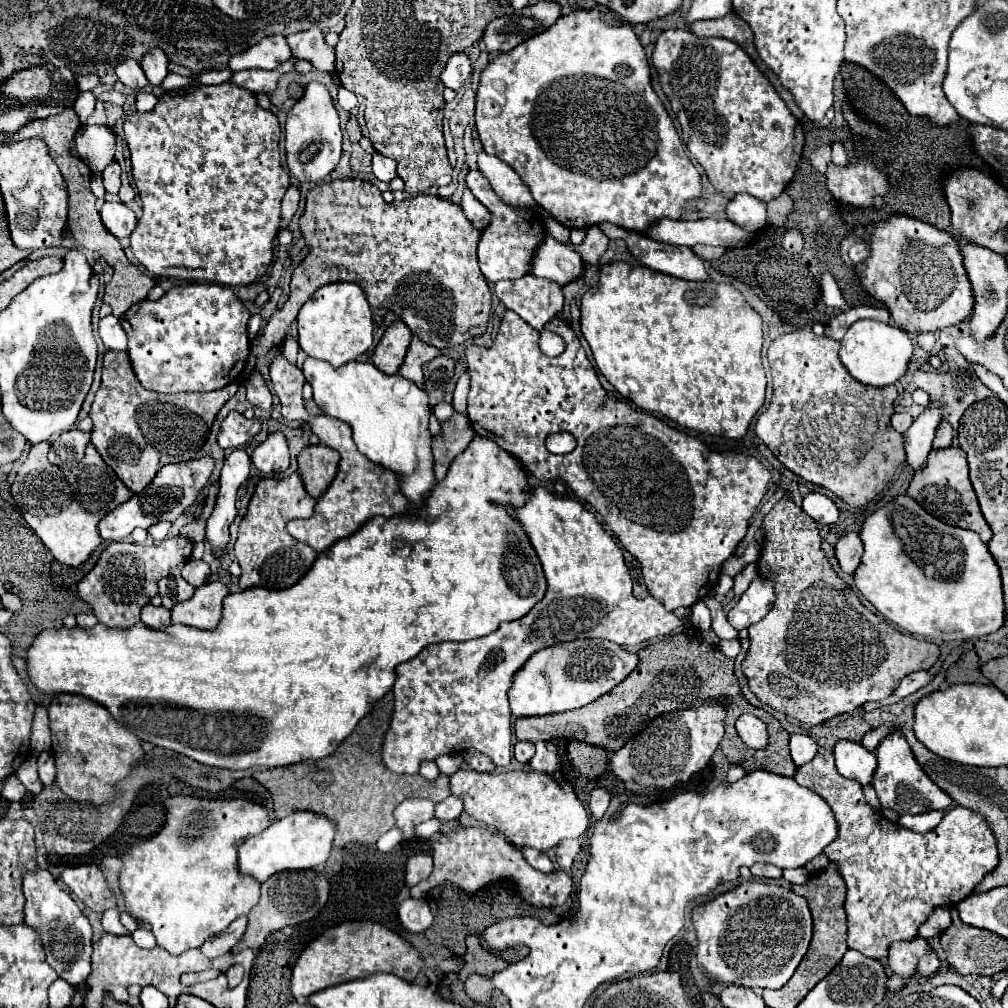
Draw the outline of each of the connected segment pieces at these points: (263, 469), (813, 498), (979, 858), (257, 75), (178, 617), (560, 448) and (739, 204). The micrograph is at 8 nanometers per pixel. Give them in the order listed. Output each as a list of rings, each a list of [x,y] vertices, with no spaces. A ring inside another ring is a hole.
[[[268,435],[268,439],[254,449],[252,463],[260,473],[284,473],[290,465],[290,451],[284,435]]]
[[[812,491],[804,497],[802,509],[806,515],[810,515],[816,523],[822,523],[822,525],[834,525],[840,515],[834,501],[828,495],[818,491]]]
[[[822,747],[810,763],[796,769],[794,779],[816,791],[834,811],[840,835],[824,853],[838,865],[848,885],[844,905],[848,913],[848,947],[868,957],[884,961],[892,943],[914,941],[918,927],[936,907],[966,899],[978,881],[998,865],[996,839],[988,823],[962,805],[950,809],[934,831],[914,833],[874,811],[864,801],[862,785],[842,777],[836,771],[834,755]]]
[[[296,57],[288,59],[286,63],[282,63],[278,69],[274,71],[262,71],[262,69],[250,69],[250,71],[240,71],[240,73],[234,73],[230,77],[230,83],[242,87],[242,89],[248,89],[252,93],[272,93],[276,89],[276,81],[294,69],[294,63],[296,63]]]
[[[208,581],[204,585],[200,585],[194,591],[192,599],[180,601],[174,605],[172,609],[172,623],[182,623],[182,625],[190,625],[190,627],[198,627],[198,629],[214,629],[220,623],[222,617],[222,599],[228,595],[228,587],[220,581]]]
[[[560,432],[548,436],[546,447],[554,454],[569,453],[576,447],[576,440],[573,436],[570,436],[570,433]]]
[[[740,193],[734,199],[730,199],[726,207],[726,217],[740,225],[742,229],[748,231],[762,229],[766,225],[766,203],[746,193]]]

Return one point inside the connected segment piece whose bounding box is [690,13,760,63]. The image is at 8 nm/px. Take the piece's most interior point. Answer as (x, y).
(731, 27)

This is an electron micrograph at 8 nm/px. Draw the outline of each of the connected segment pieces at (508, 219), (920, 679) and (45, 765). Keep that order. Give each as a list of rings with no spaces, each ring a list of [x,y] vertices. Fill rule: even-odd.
[[[468,171],[466,173],[466,187],[472,191],[472,195],[492,213],[490,225],[484,229],[478,245],[478,259],[480,259],[480,269],[484,277],[492,283],[498,283],[502,279],[520,279],[530,273],[532,269],[532,257],[540,241],[546,237],[544,221],[538,211],[532,209],[520,209],[506,205],[504,201],[498,199],[494,193],[492,185],[480,171]]]
[[[914,671],[914,673],[910,673],[910,675],[906,675],[906,677],[902,679],[900,687],[894,691],[892,697],[894,697],[894,699],[908,697],[910,693],[914,693],[914,691],[918,691],[920,687],[928,685],[932,679],[934,679],[934,675],[928,673],[928,671]]]
[[[42,751],[38,755],[38,775],[42,785],[50,789],[54,783],[54,755],[50,751]]]

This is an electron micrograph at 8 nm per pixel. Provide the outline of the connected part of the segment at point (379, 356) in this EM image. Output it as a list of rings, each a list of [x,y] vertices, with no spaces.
[[[396,319],[386,329],[380,343],[376,345],[376,349],[372,353],[372,363],[388,375],[398,373],[400,365],[404,363],[410,339],[412,339],[412,331],[406,327],[406,323],[402,319]]]

